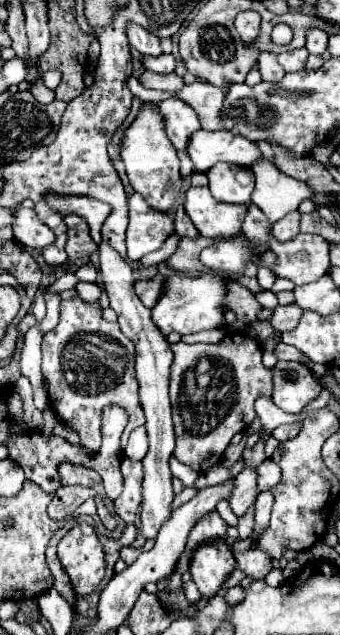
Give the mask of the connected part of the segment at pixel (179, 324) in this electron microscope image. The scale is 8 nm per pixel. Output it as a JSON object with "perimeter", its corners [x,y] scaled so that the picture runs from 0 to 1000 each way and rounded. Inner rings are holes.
{"perimeter":[[[697,369],[685,375],[650,378],[591,397],[591,413],[609,419],[609,435],[585,438],[491,438],[485,444],[485,463],[468,472],[468,479],[444,488],[450,507],[468,513],[468,520],[491,529],[503,523],[526,526],[562,526],[585,520],[626,520],[644,517],[656,504],[656,472],[662,472],[662,444],[674,431],[709,428],[726,413],[744,409],[744,394],[732,391],[738,384],[715,369]]]}

